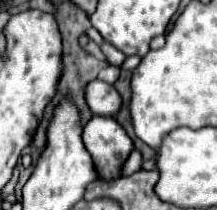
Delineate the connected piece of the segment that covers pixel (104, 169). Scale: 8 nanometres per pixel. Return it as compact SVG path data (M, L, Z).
M93 116L83 128L83 144L103 180L119 178L121 164L133 150L131 138L111 116Z

